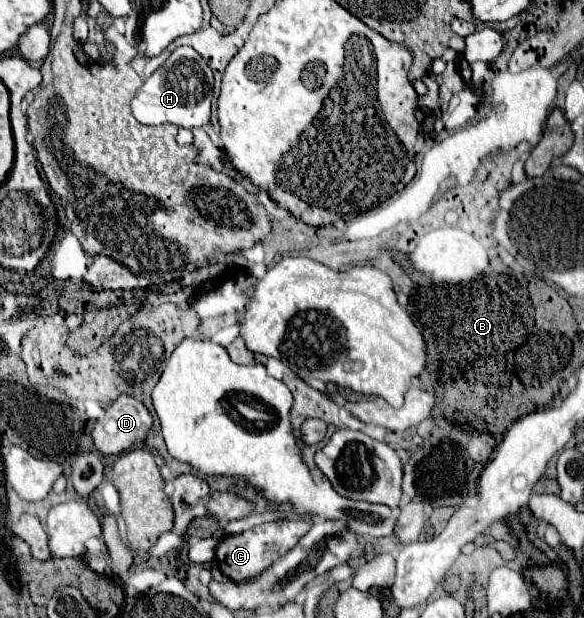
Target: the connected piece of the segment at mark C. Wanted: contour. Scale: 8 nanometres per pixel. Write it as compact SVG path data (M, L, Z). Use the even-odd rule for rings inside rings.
M287 519L287 521L271 521L255 525L243 533L237 535L225 535L215 549L215 559L223 575L235 581L251 579L259 575L263 569L267 569L273 561L277 561L281 555L285 555L297 541L309 531L309 523L303 519Z

